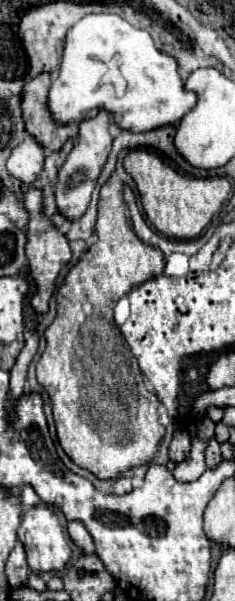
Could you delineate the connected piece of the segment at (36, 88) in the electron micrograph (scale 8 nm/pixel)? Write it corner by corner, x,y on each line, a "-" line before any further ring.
42,73
28,81
22,89
22,117
26,133
32,135
42,147
56,151
64,145
66,139
78,133
78,125
58,125
48,109
46,109
46,95
50,89
50,73

